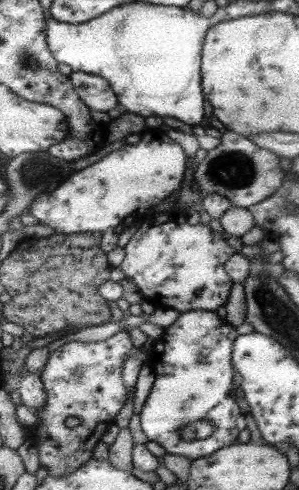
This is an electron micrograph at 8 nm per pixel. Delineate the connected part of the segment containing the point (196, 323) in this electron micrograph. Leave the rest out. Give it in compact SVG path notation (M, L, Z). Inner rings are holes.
M189 310L164 329L162 338L150 342L149 356L144 365L153 370L155 382L140 412L141 429L149 443L157 442L166 454L179 455L191 461L215 453L215 443L221 443L221 449L237 443L237 437L246 425L245 415L241 413L233 391L232 346L237 337L237 327L219 317L217 310ZM201 419L209 420L218 432L205 442L187 445L179 435L179 428L186 429L190 423Z

